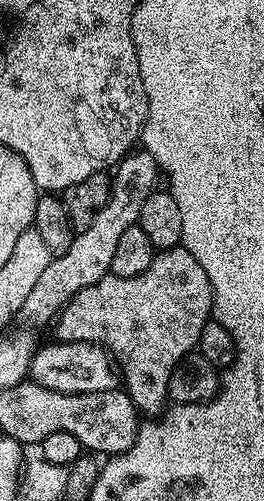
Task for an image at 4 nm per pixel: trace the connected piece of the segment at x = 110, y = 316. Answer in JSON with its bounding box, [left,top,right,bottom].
[54,245,213,413]

